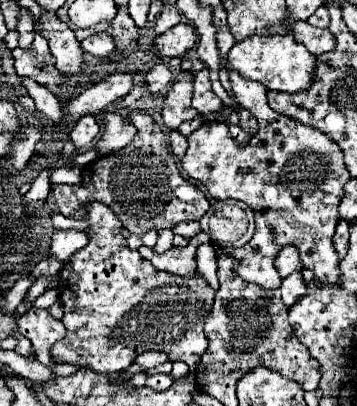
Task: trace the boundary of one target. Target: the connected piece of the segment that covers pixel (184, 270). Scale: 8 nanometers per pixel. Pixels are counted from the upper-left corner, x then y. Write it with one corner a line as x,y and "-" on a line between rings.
201,231
185,248
171,248
165,254
155,254
153,248
141,246
139,252
143,254
143,258
151,258
153,266
159,268
159,270
165,270
165,272
171,272
171,274
177,274
177,276
195,276
197,274
197,270
195,270
195,250
197,250
199,244
207,242
210,242
208,234

